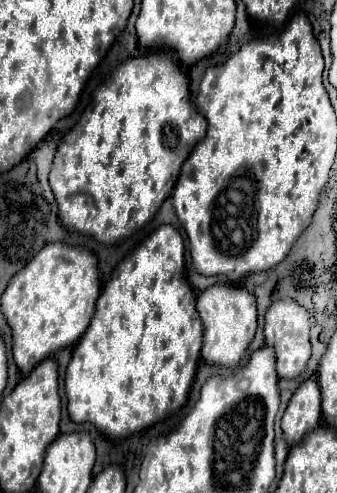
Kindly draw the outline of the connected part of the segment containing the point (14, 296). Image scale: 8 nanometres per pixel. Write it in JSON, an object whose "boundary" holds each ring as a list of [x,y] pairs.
{"boundary":[[[48,243],[44,245],[36,259],[28,263],[22,271],[18,271],[12,281],[8,283],[6,291],[2,293],[2,313],[6,315],[8,325],[12,327],[14,337],[14,361],[18,369],[28,375],[40,361],[50,357],[62,347],[74,345],[86,331],[92,315],[94,305],[100,295],[100,271],[98,271],[98,257],[86,247],[74,247],[66,243]]]}

